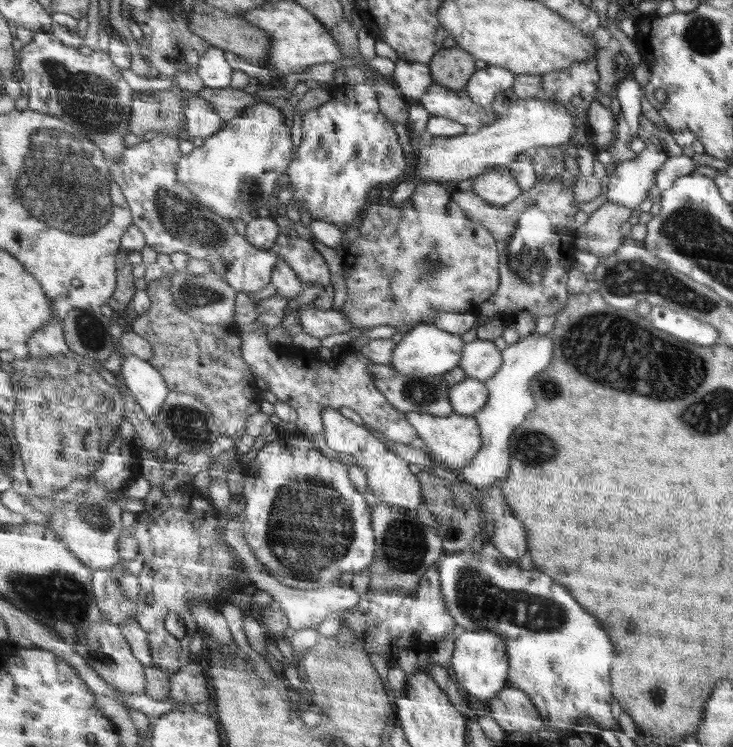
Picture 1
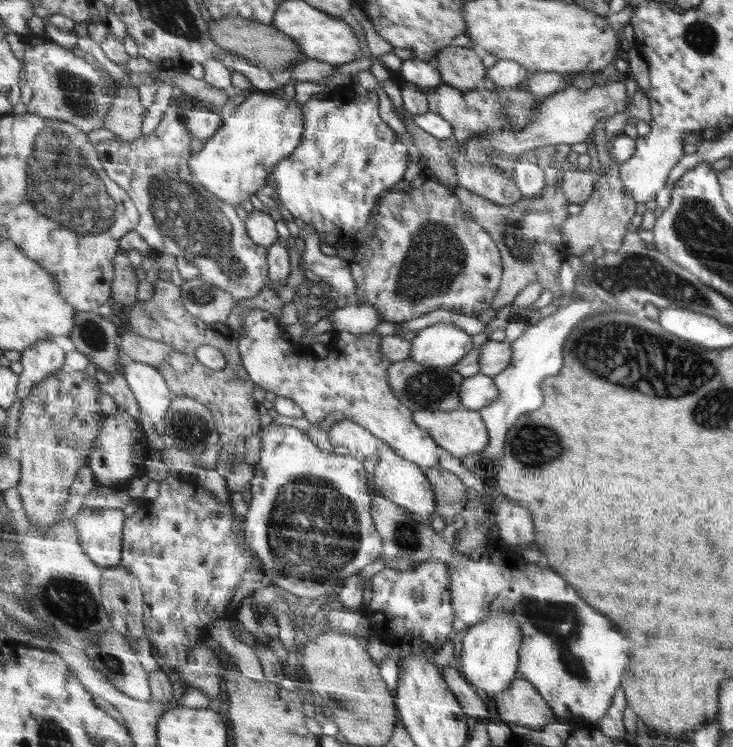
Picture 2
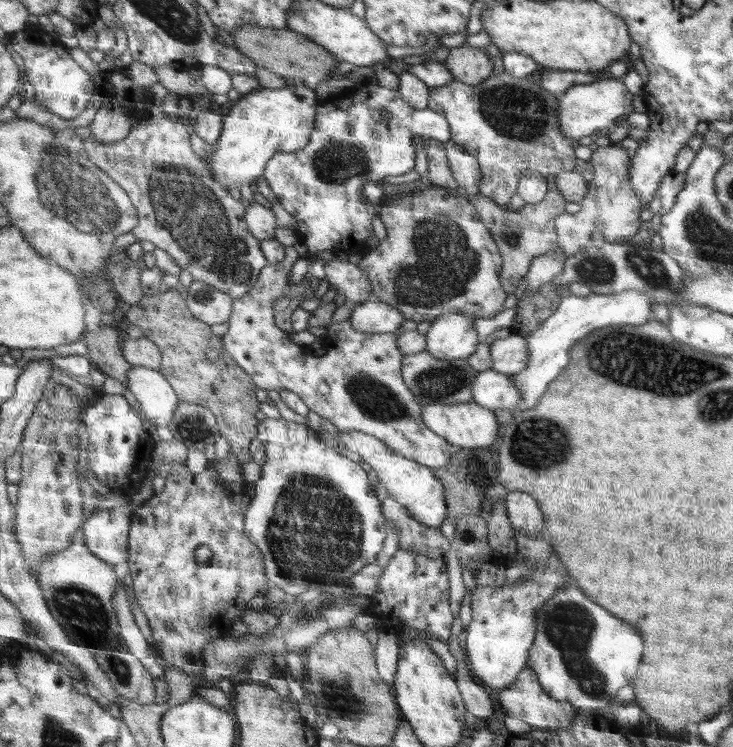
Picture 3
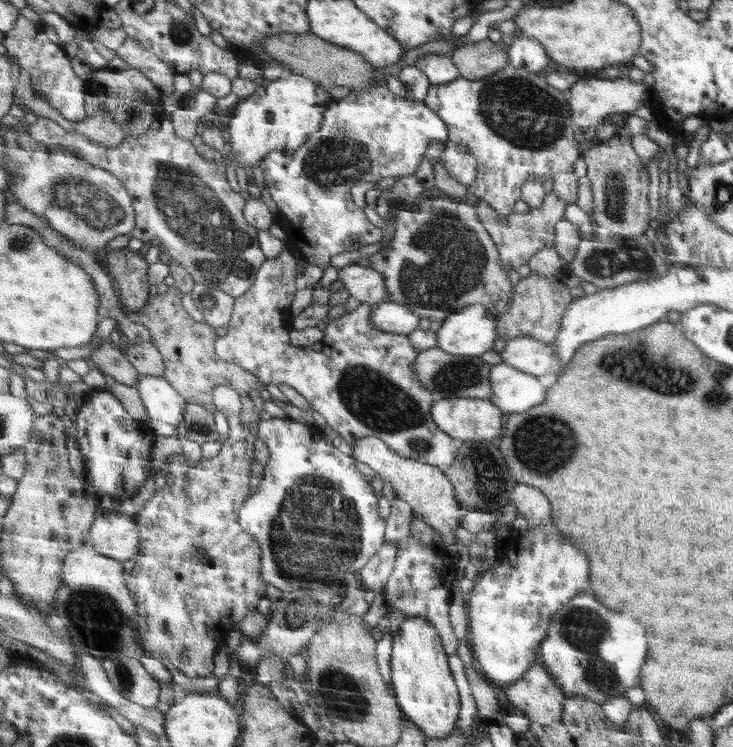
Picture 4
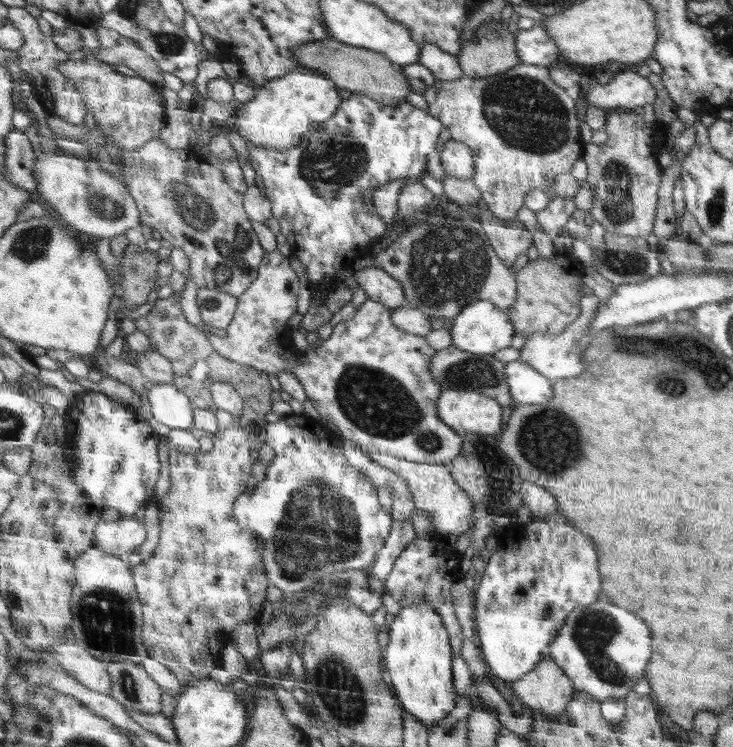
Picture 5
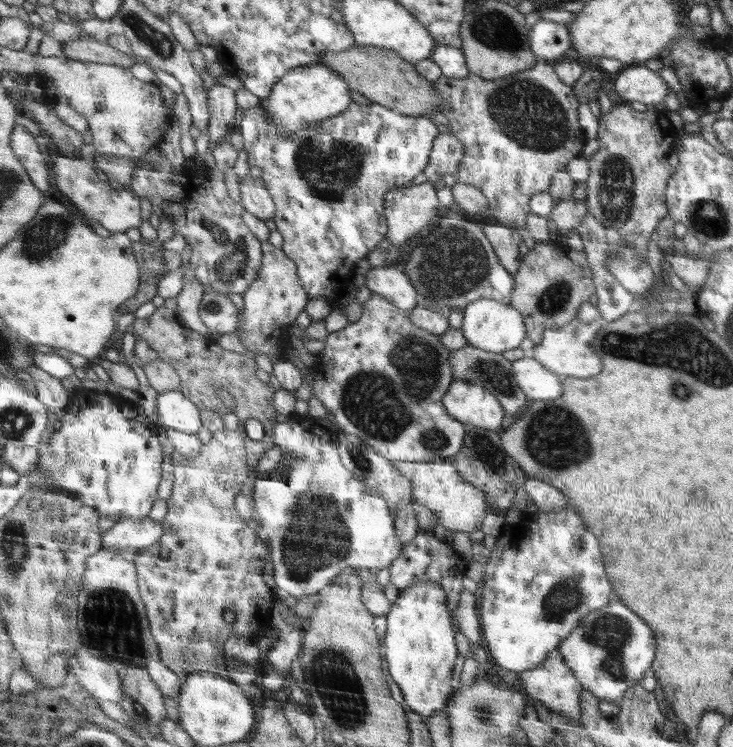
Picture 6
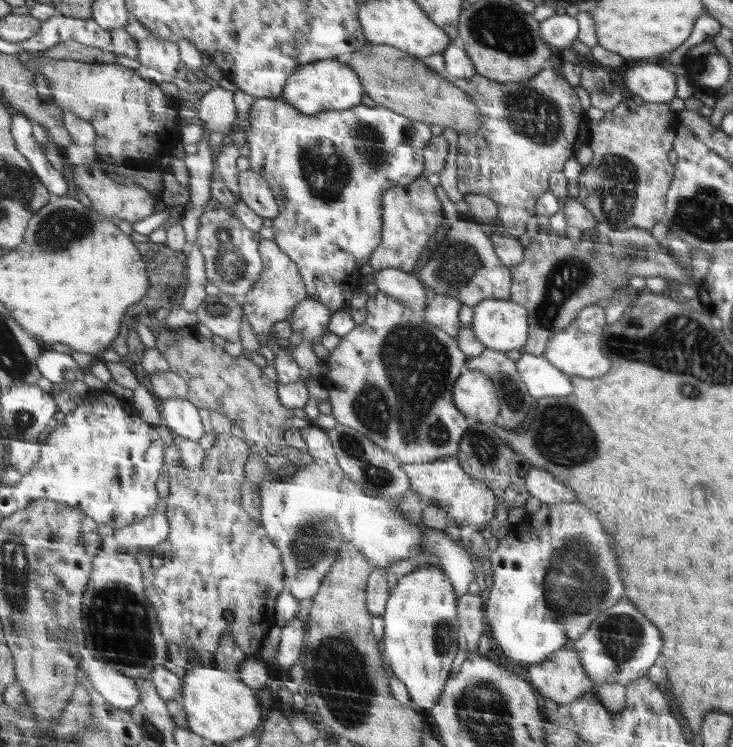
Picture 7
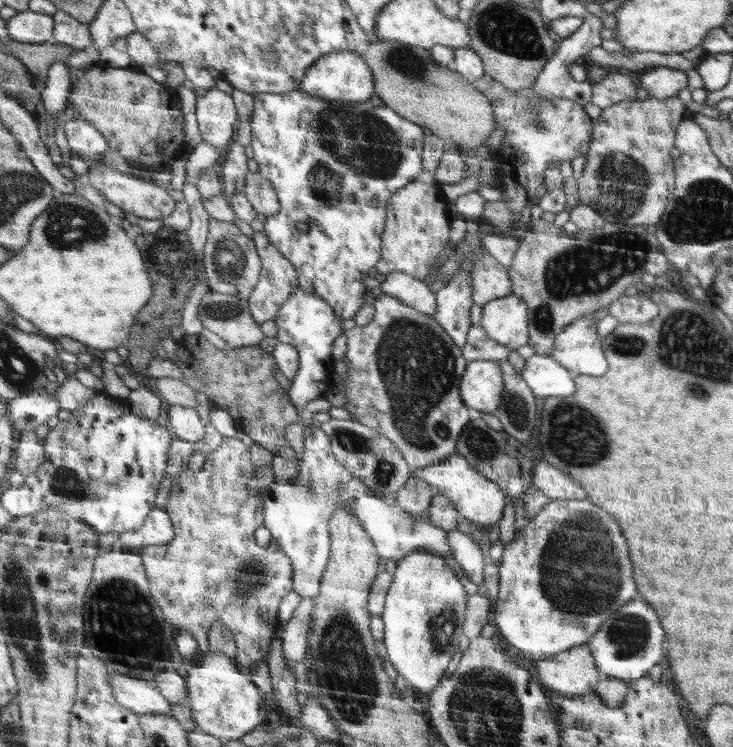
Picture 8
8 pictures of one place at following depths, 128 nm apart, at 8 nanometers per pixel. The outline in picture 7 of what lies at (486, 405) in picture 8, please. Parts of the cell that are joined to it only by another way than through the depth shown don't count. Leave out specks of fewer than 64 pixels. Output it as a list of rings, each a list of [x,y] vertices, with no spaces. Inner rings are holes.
[[[477,370],[462,371],[453,386],[453,402],[468,418],[473,416],[480,422],[499,422],[500,399],[493,386],[493,379]]]

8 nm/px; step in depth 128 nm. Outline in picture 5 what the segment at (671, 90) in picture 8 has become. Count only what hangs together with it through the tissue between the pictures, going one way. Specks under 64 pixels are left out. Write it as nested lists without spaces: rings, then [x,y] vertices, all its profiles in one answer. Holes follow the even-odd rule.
[[[634,71],[617,72],[610,83],[597,85],[589,79],[583,79],[579,88],[585,88],[584,98],[587,106],[598,109],[634,108],[653,105],[656,100],[656,90],[650,86],[646,78]]]

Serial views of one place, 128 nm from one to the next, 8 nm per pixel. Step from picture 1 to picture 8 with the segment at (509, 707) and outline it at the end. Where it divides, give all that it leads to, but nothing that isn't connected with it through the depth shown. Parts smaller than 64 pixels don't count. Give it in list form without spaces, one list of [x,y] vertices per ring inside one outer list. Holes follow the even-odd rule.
[[[586,644],[536,662],[536,672],[542,686],[568,698],[594,692],[602,679],[593,651]]]

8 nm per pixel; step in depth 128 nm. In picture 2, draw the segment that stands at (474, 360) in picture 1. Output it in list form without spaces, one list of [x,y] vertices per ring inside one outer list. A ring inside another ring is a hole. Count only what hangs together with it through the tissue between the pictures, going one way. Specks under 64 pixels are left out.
[[[489,339],[480,346],[478,356],[479,373],[496,378],[513,361],[513,349],[507,340]]]

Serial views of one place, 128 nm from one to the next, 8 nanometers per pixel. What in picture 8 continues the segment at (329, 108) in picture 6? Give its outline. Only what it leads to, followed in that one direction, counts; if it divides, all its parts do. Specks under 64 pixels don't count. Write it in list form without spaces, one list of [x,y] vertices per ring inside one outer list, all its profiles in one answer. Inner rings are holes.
[[[338,51],[326,54],[320,60],[314,62],[308,69],[306,76],[302,78],[300,91],[316,98],[330,101],[365,102],[376,95],[374,85],[374,72],[370,70],[368,63],[356,52]]]

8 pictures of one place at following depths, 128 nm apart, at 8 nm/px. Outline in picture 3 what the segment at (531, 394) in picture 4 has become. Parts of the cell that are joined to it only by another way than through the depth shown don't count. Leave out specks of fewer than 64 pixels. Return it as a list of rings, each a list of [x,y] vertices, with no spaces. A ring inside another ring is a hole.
[[[488,369],[479,372],[472,385],[472,401],[492,410],[510,410],[521,401],[521,392],[510,374]]]

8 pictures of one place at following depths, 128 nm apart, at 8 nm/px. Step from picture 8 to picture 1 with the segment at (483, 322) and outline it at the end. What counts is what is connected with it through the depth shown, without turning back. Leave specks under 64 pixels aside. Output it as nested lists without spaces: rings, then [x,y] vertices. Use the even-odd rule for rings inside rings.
[[[419,323],[407,331],[394,347],[389,366],[400,374],[418,373],[420,376],[445,374],[459,365],[465,342],[461,335],[440,330],[432,323]]]

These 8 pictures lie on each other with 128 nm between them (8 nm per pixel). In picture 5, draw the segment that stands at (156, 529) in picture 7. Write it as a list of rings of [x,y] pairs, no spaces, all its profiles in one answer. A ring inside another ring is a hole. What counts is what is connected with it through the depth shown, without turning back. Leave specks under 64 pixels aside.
[[[122,515],[116,521],[102,521],[97,528],[97,546],[107,554],[127,558],[139,553],[140,546],[148,540],[148,530],[138,516]]]

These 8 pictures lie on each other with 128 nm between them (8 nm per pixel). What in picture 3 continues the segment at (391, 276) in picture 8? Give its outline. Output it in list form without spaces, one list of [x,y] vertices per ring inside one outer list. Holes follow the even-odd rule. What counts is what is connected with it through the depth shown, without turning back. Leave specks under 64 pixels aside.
[[[336,258],[324,263],[323,272],[324,278],[328,280],[329,284],[334,286],[338,293],[344,294],[346,300],[351,301],[354,305],[372,299],[372,286],[370,286],[369,276],[357,263],[343,262]]]

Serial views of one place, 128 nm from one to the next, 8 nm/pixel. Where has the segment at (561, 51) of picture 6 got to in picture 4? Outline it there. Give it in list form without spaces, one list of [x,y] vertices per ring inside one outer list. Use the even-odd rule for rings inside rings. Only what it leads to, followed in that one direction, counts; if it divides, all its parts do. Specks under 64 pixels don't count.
[[[513,33],[508,38],[509,65],[514,68],[540,72],[550,62],[545,47],[535,38],[522,33]]]

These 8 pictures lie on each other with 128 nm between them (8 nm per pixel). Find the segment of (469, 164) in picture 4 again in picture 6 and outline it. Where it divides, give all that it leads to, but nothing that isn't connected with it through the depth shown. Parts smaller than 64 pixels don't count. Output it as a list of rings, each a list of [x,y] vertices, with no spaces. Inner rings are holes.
[[[442,133],[433,144],[433,153],[430,154],[433,164],[441,175],[453,174],[456,176],[464,157],[464,146],[450,133]]]

